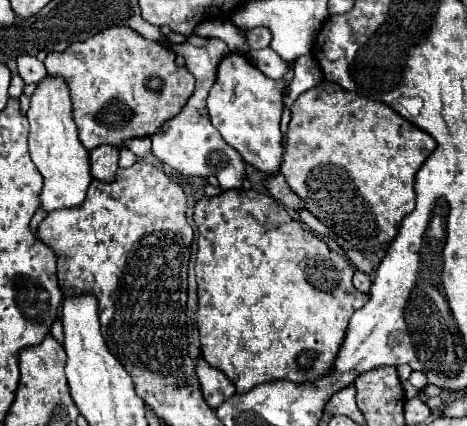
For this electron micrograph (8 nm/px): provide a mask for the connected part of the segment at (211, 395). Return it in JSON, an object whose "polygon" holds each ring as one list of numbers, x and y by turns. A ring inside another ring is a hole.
{"polygon":[[199,357,199,361,197,361,197,377,201,381,205,401,213,409,219,407,227,397,231,397,235,393,235,385,227,379,227,375,221,373,219,369,211,367,203,357]]}

